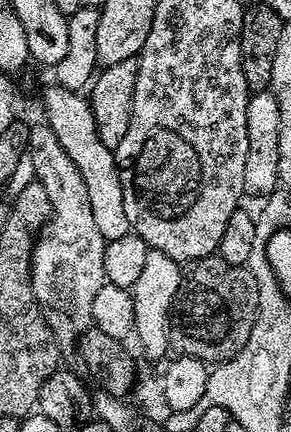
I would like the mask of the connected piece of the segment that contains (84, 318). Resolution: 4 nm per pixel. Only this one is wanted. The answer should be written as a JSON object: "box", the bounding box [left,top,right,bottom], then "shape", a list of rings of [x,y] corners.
{"box":[27,122,105,349],"shape":[[[40,122],[31,128],[27,146],[35,167],[35,179],[45,186],[51,203],[51,218],[36,235],[35,248],[31,251],[33,294],[60,349],[74,349],[79,337],[92,327],[93,301],[97,298],[97,290],[105,283],[105,241],[93,218],[85,180],[61,146],[57,134]]]}

